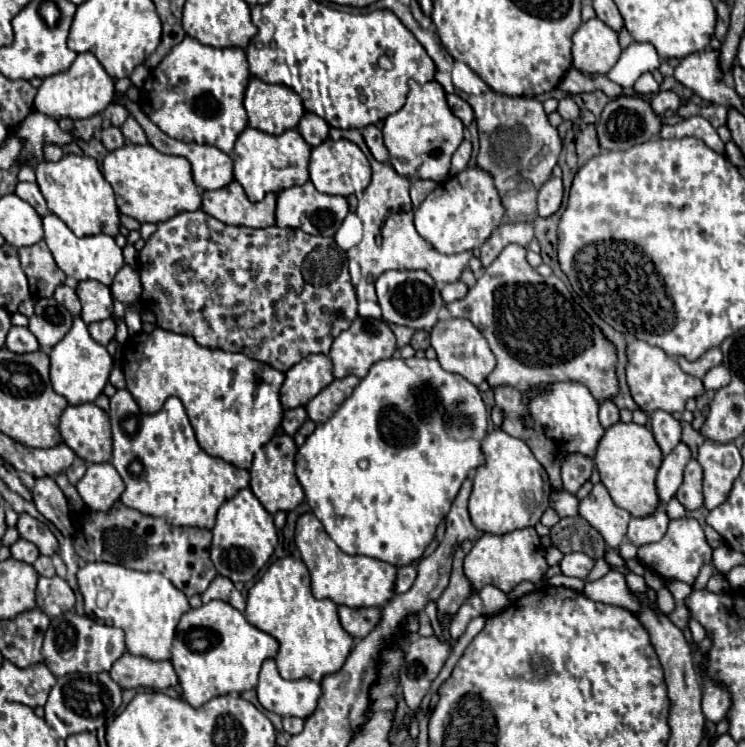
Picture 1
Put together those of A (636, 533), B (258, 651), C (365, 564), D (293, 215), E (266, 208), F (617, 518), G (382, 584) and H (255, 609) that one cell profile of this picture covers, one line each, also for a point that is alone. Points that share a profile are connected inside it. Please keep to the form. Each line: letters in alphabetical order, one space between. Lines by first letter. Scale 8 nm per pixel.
A
B
C G
D
E
F
H

